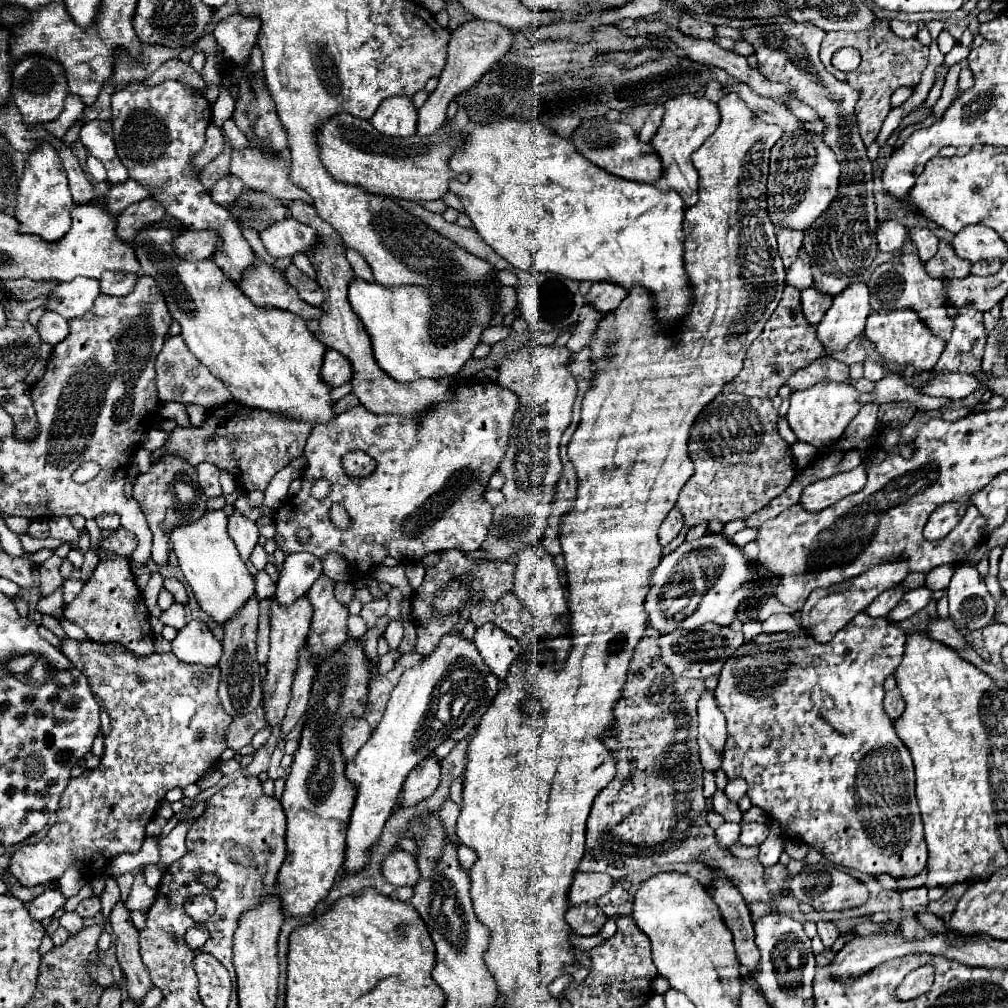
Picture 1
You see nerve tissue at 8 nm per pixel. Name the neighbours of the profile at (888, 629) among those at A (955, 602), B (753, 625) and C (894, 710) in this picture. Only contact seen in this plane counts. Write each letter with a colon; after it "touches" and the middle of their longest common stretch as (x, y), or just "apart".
A: apart
B: touches (754, 637)
C: touches (885, 710)

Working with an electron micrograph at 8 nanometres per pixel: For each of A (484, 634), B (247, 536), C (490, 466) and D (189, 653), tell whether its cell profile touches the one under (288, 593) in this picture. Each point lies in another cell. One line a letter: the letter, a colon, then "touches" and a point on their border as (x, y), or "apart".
A: apart
B: apart
C: touches (305, 551)
D: apart

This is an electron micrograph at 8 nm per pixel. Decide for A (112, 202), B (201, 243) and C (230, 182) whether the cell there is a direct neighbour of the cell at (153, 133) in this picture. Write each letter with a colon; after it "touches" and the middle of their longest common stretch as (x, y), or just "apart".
A: touches (140, 184)
B: touches (207, 228)
C: touches (216, 202)

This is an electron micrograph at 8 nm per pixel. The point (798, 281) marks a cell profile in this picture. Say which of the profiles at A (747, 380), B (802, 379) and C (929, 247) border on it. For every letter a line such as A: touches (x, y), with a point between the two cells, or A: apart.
A: touches (793, 286)
B: apart
C: apart

